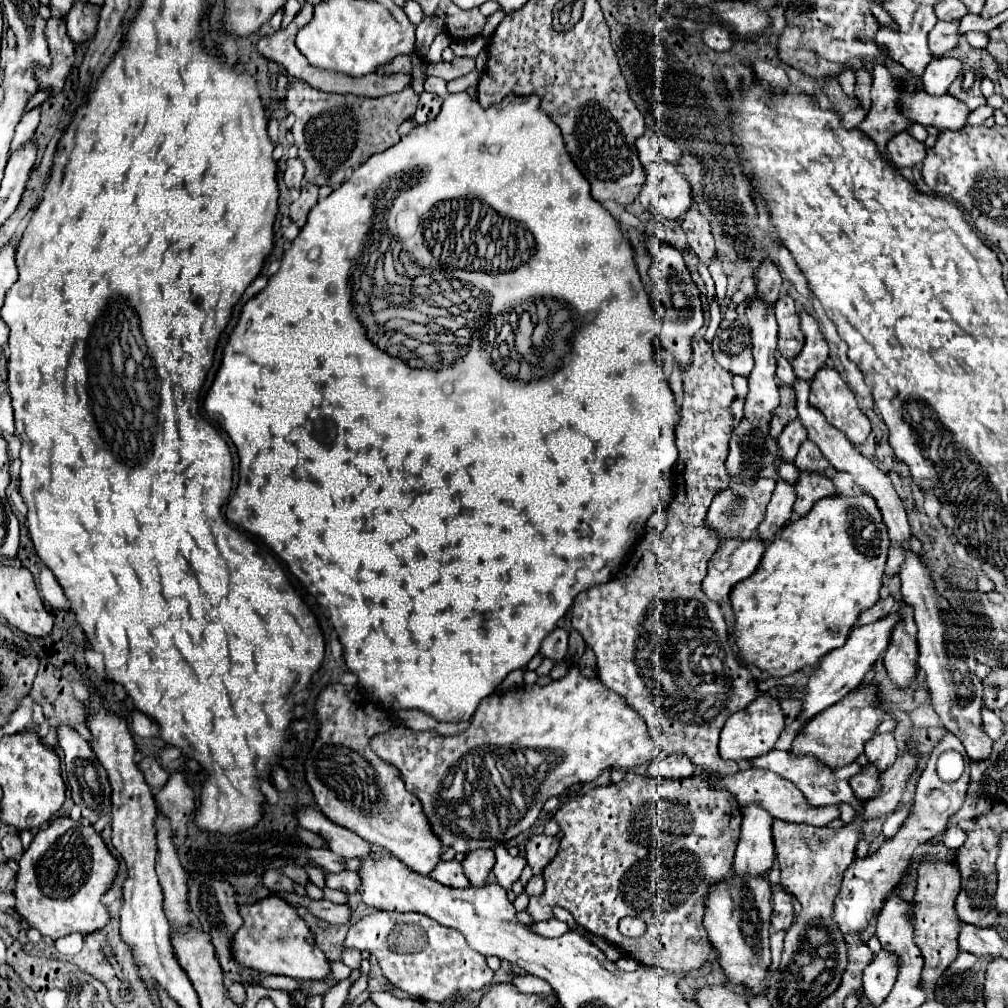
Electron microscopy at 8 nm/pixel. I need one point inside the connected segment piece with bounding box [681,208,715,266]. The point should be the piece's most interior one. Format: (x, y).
(699, 236)

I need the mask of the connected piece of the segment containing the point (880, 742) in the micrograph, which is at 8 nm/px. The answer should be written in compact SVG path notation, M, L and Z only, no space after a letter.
M877 734L873 736L865 746L865 756L871 764L879 766L879 770L885 770L891 766L891 760L897 758L897 742L893 734Z

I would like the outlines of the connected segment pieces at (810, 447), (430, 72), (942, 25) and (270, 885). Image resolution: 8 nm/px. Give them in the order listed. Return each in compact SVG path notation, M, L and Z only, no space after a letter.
M805 440L803 446L799 448L797 452L797 458L795 458L795 466L803 472L815 472L815 474L821 474L821 476L827 476L827 478L833 478L835 476L835 468L827 462L827 458L821 454L821 450L817 448L815 442L811 440Z
M453 58L451 62L435 62L435 64L429 64L425 74L427 76L439 76L443 80L453 80L453 78L459 78L459 76L465 76L467 72L475 70L475 60L471 58Z
M937 22L935 28L929 32L929 50L933 58L943 58L945 52L949 52L957 42L959 22Z
M269 870L269 872L265 872L265 876L263 876L263 884L267 886L267 890L271 890L271 892L277 892L277 894L295 892L295 888L293 888L293 880L291 880L291 878L287 878L287 876L281 876L281 874L277 874L275 870Z

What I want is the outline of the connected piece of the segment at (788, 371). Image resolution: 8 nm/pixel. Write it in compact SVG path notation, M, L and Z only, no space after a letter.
M783 356L777 358L777 378L779 378L783 384L787 384L787 386L791 386L791 384L797 380L797 376L793 374L793 368L791 368L789 360L783 358Z

